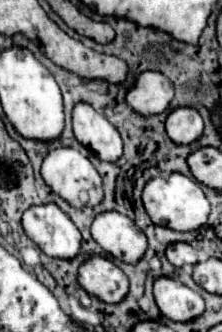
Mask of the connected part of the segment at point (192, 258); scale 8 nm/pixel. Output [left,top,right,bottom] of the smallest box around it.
[167,243,199,267]

